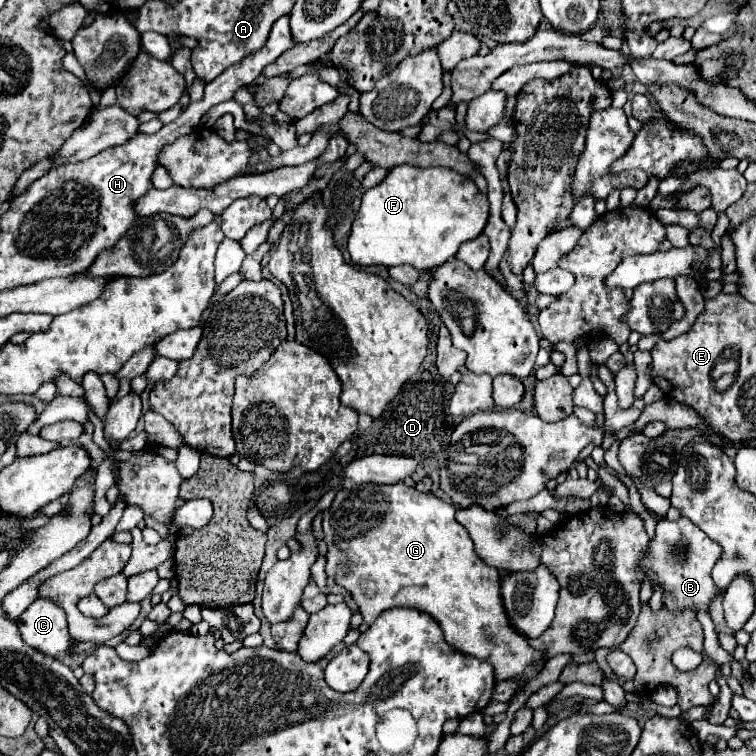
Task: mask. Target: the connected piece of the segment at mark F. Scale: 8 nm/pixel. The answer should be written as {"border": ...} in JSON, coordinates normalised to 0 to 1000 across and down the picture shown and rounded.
{"border":[[[532,217],[519,222],[500,246],[481,254],[476,278],[466,294],[460,333],[466,344],[474,349],[505,349],[505,352],[542,349],[550,357],[566,357],[603,339],[606,325],[611,320],[635,312],[643,291],[646,291],[646,262],[632,254],[630,243],[622,235],[595,222],[553,222]]]}

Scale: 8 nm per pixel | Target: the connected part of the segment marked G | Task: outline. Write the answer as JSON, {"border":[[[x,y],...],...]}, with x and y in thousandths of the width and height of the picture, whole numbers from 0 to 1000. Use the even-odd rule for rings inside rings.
{"border":[[[534,638],[519,643],[481,640],[466,648],[455,646],[444,653],[439,669],[431,675],[426,698],[434,720],[431,762],[442,765],[447,775],[466,786],[484,825],[492,825],[503,810],[521,802],[558,807],[579,823],[598,857],[651,878],[659,902],[683,897],[683,918],[688,918],[720,884],[722,862],[704,857],[701,847],[693,847],[693,839],[677,831],[661,791],[661,759],[627,730],[619,701],[603,688],[601,667],[577,659],[571,651],[553,651]]]}

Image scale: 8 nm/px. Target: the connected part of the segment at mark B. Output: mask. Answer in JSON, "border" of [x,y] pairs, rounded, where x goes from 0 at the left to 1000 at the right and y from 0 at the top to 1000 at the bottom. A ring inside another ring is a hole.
{"border":[[[878,685],[868,693],[865,712],[849,730],[841,759],[847,767],[857,767],[860,772],[865,772],[868,767],[873,772],[878,802],[886,810],[902,810],[907,804],[937,810],[939,796],[960,783],[958,778],[947,778],[947,770],[942,767],[939,759],[950,738],[952,738],[950,720],[931,709],[931,704],[921,698],[915,688],[897,685],[894,690],[886,690]]]}

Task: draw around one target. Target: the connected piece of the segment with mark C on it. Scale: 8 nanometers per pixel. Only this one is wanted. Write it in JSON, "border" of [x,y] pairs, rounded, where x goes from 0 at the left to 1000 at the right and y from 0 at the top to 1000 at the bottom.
{"border":[[[45,794],[37,807],[26,812],[24,831],[29,836],[29,847],[61,868],[79,870],[90,862],[93,839],[87,812],[79,810],[69,794]]]}

